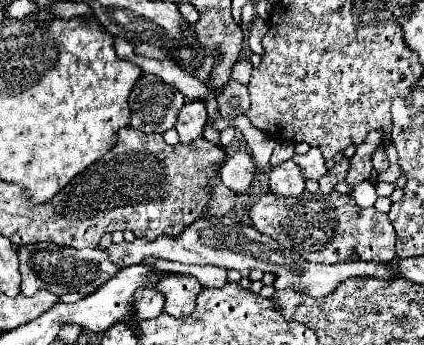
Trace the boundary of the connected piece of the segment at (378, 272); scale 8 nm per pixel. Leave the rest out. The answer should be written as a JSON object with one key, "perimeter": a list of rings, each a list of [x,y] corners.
{"perimeter":[[[201,218],[195,220],[183,234],[179,236],[163,236],[153,242],[145,238],[137,238],[135,242],[127,244],[111,244],[109,248],[111,260],[121,266],[133,266],[141,264],[145,258],[165,258],[173,262],[183,264],[213,264],[221,268],[235,268],[235,270],[261,270],[275,276],[273,286],[277,290],[281,288],[293,288],[299,290],[311,298],[323,298],[335,290],[335,286],[343,284],[347,278],[395,278],[395,270],[387,270],[387,264],[375,264],[375,262],[343,262],[343,264],[313,264],[303,260],[299,254],[289,252],[287,248],[279,246],[279,242],[273,242],[273,238],[259,234],[251,226],[235,224],[231,218]]]}

